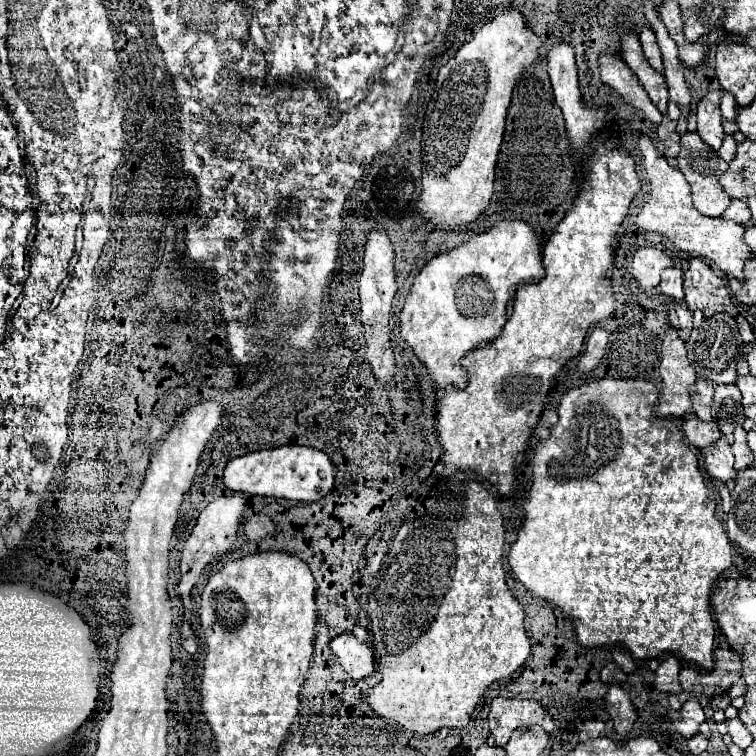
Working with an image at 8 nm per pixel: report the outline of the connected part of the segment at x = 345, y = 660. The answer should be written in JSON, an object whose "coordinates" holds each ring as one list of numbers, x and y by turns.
{"coordinates":[[340,634,330,642,332,652,336,654,342,668,350,674,350,678,366,678,376,670,376,654,374,648,366,642,356,640,352,634]]}

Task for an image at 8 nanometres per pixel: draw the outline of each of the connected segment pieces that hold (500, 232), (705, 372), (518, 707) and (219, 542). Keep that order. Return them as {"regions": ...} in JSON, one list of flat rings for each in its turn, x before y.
{"regions":[[[502,220,496,222,490,230,482,234,474,234,460,246,446,250,434,256,420,274,414,278,410,294,400,312,400,328,402,338,412,346,414,354,422,360,422,364,430,372,430,380,436,382,438,388,448,384,466,386,466,370,460,364,462,356,470,350,482,348,488,342,496,340,508,320,506,306,514,298,516,290,530,282,540,282,544,278,542,264,542,238,534,232,534,228,524,220]],[[718,312,710,318,704,318,698,328,692,330,690,340,686,342,688,358,698,372,698,376,712,380,714,384,734,384,738,378,736,364,740,358,744,358,744,342,740,340,738,324,730,314]],[[494,698,488,714,488,728,494,736,496,746,506,746,510,734,520,726,538,724,546,732,554,730,552,716,536,700,516,700,516,698]],[[234,496,234,498,216,498,214,502,210,502,198,516,190,536,184,540,184,544,180,546,180,556,182,556,182,574,186,578,180,576,178,580,178,596,182,604,190,604,190,592,196,586,198,578,202,576,202,570,220,554,226,554,238,540,238,530,242,526,242,518,244,518,244,510,248,508,248,500,242,496]]]}

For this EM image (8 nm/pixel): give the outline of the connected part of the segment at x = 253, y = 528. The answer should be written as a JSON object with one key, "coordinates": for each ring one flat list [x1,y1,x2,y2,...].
{"coordinates":[[256,514,252,518,246,520,244,524,244,532,250,540,264,540,268,536,274,536,276,532,276,526,274,522,268,518,268,516,262,516,262,514]]}

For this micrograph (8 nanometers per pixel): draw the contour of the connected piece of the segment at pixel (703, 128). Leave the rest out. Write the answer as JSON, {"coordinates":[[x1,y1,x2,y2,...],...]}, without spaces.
{"coordinates":[[710,92,696,104,696,116,698,116,698,134,702,140,718,150,724,140,724,128,722,128,722,114,720,114,720,94]]}

